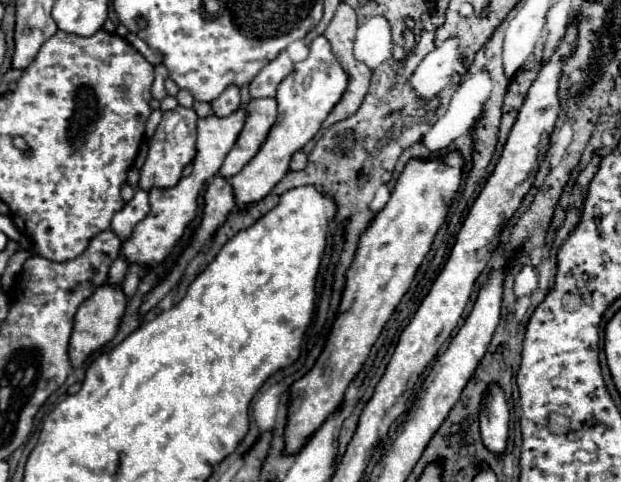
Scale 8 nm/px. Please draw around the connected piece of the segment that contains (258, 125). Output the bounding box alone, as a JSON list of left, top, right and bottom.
[219,98,277,178]

